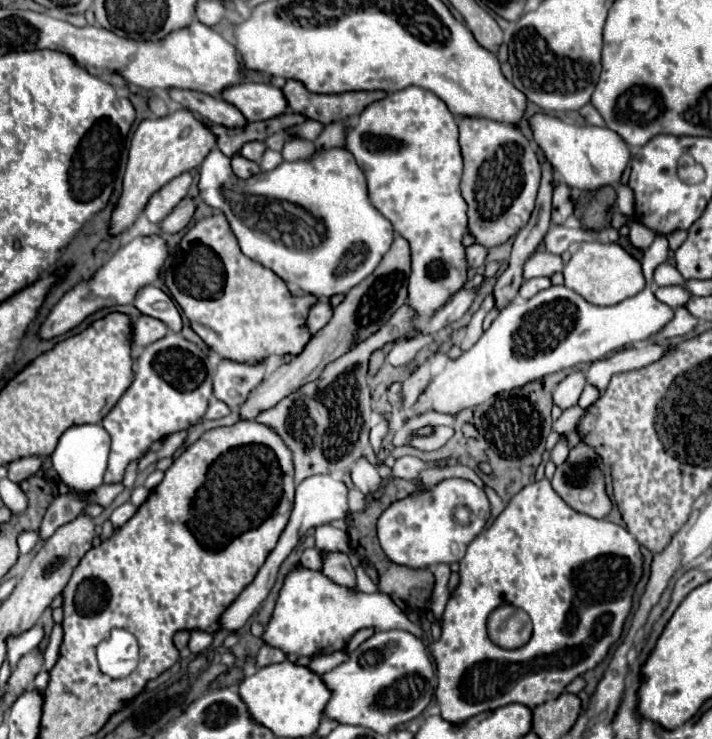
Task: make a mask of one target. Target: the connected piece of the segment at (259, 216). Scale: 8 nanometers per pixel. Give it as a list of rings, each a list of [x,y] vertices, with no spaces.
[[[215,147],[199,167],[199,197],[203,203],[219,209],[227,217],[229,227],[247,257],[271,269],[285,283],[295,283],[315,297],[345,295],[349,289],[359,285],[375,271],[395,239],[391,223],[369,203],[365,175],[345,147],[317,151],[307,161],[283,161],[273,171],[261,171],[249,179],[235,177],[229,167],[229,157]]]

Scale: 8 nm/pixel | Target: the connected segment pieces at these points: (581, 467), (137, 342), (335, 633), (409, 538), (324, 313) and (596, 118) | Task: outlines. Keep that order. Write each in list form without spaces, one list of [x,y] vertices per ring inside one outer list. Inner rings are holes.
[[[579,441],[575,447],[571,447],[569,459],[557,467],[557,471],[551,479],[551,485],[553,485],[555,493],[575,511],[591,515],[595,519],[603,519],[611,511],[611,501],[609,501],[607,491],[605,491],[603,469],[605,469],[605,463],[601,461],[599,453],[591,445],[587,445],[585,441]]]
[[[137,317],[133,319],[133,333],[131,333],[131,345],[135,349],[143,349],[147,347],[149,343],[161,339],[167,335],[167,325],[161,323],[159,319],[153,319],[153,317]]]
[[[293,567],[283,579],[273,615],[265,625],[261,639],[265,645],[277,647],[285,655],[293,653],[297,657],[315,657],[345,649],[349,639],[365,627],[373,627],[379,631],[405,629],[417,637],[421,637],[423,633],[421,627],[413,625],[405,617],[405,613],[391,601],[389,595],[367,595],[357,589],[345,589],[343,585],[329,581],[329,577],[325,577],[321,571]]]
[[[443,479],[431,489],[415,491],[399,501],[393,501],[377,519],[377,537],[389,561],[397,565],[403,565],[409,569],[425,569],[425,567],[433,567],[439,563],[451,565],[463,559],[467,545],[481,533],[489,515],[491,515],[489,501],[481,487],[477,487],[475,483],[467,479]]]
[[[325,299],[325,301],[315,303],[315,305],[309,309],[307,327],[309,327],[311,333],[317,333],[329,319],[331,319],[331,307],[329,307],[329,299]]]
[[[587,103],[587,105],[583,105],[581,109],[579,109],[579,113],[585,117],[585,121],[587,123],[591,123],[591,125],[597,125],[597,127],[603,127],[605,123],[603,123],[603,117],[597,113],[597,109],[591,105],[591,103]]]

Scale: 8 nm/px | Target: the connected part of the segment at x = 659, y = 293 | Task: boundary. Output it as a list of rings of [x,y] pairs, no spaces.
[[[677,285],[677,287],[659,287],[654,294],[661,303],[665,303],[665,305],[669,305],[673,309],[683,307],[691,297],[689,291],[685,287],[681,287],[681,285]]]

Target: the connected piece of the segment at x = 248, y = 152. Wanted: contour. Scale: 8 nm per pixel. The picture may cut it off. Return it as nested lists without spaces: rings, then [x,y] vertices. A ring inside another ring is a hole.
[[[249,141],[249,143],[245,143],[245,145],[237,151],[237,155],[241,155],[241,157],[257,163],[257,161],[261,159],[263,151],[265,151],[265,145],[263,145],[261,141]]]

